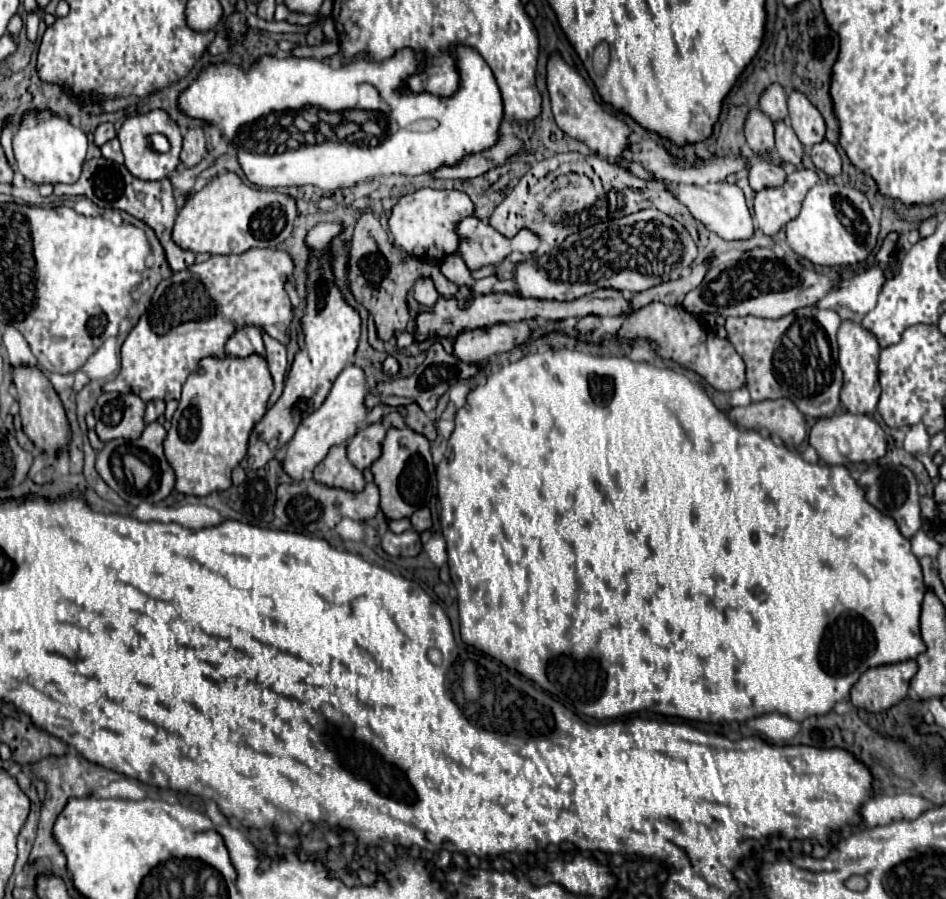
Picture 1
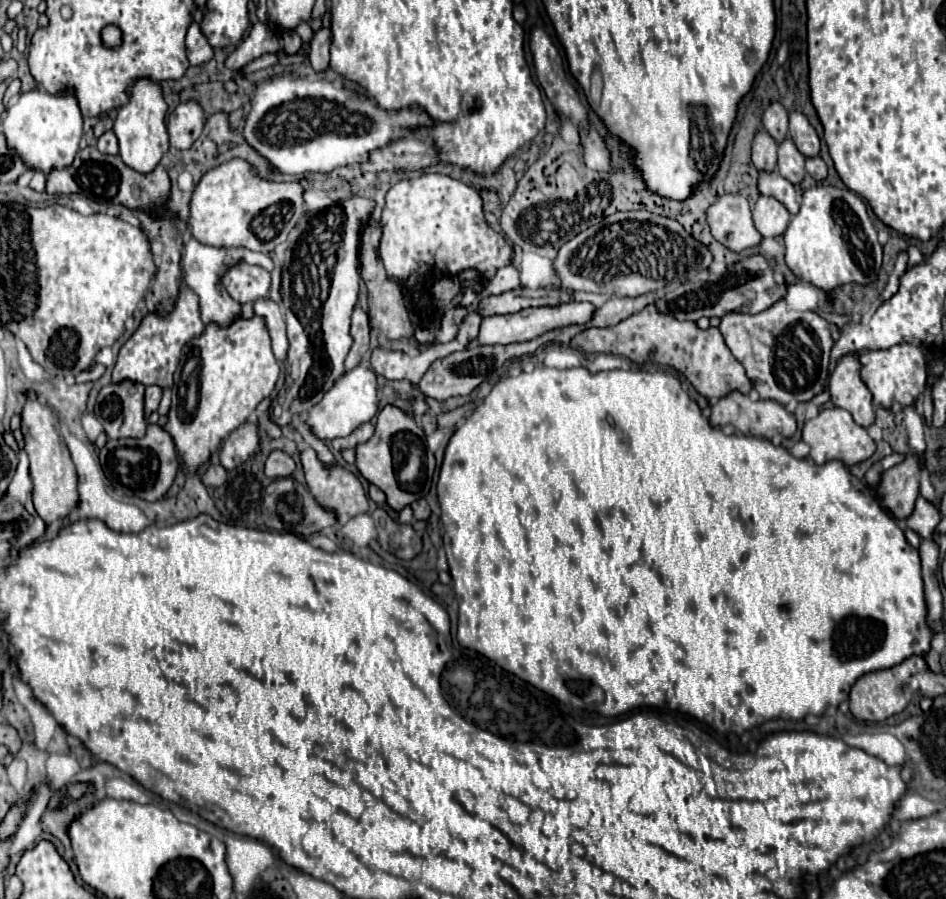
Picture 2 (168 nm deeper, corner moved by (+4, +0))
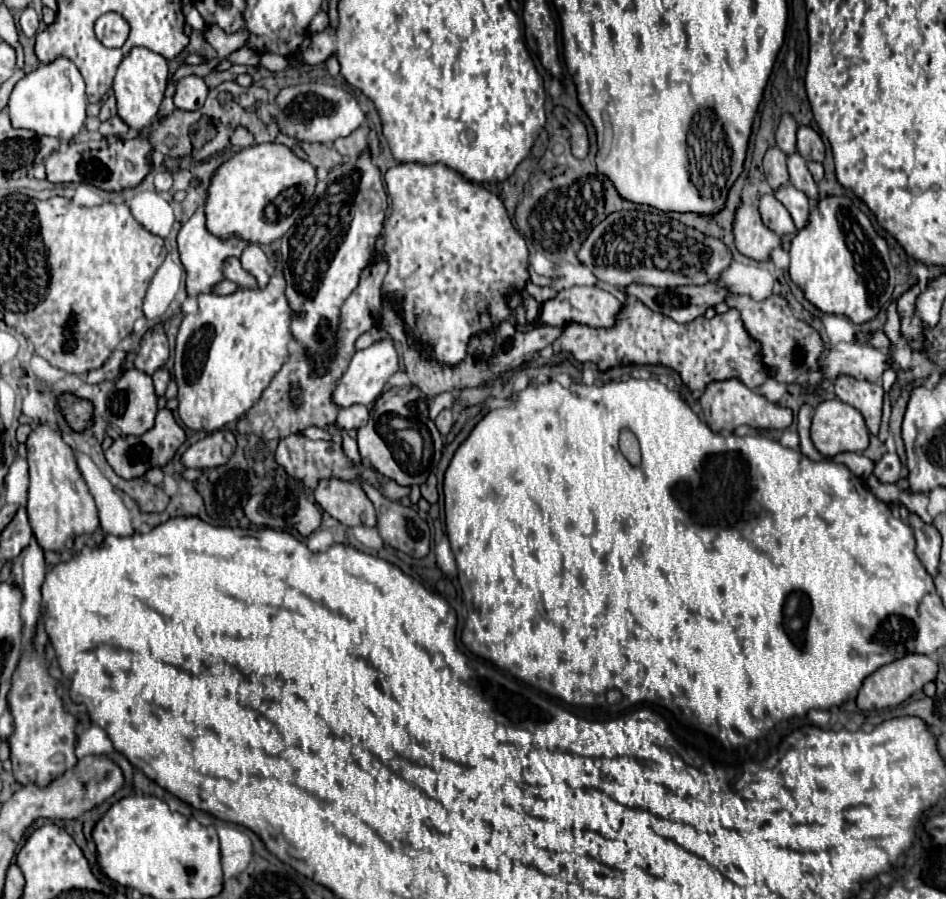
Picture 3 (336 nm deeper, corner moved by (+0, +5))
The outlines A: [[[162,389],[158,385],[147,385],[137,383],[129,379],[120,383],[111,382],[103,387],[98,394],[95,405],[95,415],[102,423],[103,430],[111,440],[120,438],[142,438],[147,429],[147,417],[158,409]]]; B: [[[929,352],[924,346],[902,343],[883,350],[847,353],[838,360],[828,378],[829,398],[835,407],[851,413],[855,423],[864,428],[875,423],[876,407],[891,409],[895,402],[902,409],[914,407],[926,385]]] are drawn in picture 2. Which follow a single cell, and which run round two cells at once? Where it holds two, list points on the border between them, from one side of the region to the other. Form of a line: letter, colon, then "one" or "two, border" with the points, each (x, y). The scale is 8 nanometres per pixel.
A: two, border (145, 386), (143, 408), (147, 416)
B: two, border (856, 353), (855, 355), (859, 363), (859, 376), (872, 396), (872, 403), (875, 407)

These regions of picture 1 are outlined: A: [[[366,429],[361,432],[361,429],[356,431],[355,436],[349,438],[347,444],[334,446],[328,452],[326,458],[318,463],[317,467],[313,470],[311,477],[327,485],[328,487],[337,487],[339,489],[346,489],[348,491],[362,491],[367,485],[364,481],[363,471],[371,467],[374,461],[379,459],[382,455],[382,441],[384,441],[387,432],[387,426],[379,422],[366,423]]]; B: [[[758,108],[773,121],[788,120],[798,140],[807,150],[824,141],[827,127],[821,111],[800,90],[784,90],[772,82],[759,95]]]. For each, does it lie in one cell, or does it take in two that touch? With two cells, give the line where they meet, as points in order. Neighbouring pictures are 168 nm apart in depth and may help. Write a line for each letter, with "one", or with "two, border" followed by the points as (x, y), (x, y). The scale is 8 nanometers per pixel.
A: two, border (347, 444), (345, 447), (346, 457), (362, 471)
B: two, border (788, 91), (786, 93), (786, 117), (788, 119)

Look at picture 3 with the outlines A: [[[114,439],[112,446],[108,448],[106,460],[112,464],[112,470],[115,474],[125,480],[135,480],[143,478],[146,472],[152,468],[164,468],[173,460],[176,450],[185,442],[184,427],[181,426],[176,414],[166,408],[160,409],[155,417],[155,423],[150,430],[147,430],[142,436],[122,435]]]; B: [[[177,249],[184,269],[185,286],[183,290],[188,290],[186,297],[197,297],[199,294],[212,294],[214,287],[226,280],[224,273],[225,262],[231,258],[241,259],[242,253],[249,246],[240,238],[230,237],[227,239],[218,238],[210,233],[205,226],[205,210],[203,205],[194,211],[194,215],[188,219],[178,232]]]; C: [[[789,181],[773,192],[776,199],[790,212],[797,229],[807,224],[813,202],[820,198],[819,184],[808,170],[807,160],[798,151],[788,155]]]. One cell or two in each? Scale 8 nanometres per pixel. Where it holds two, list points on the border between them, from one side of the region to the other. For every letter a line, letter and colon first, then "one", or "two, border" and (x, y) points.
A: one
B: one
C: two, border (788, 181), (801, 190), (812, 200)

